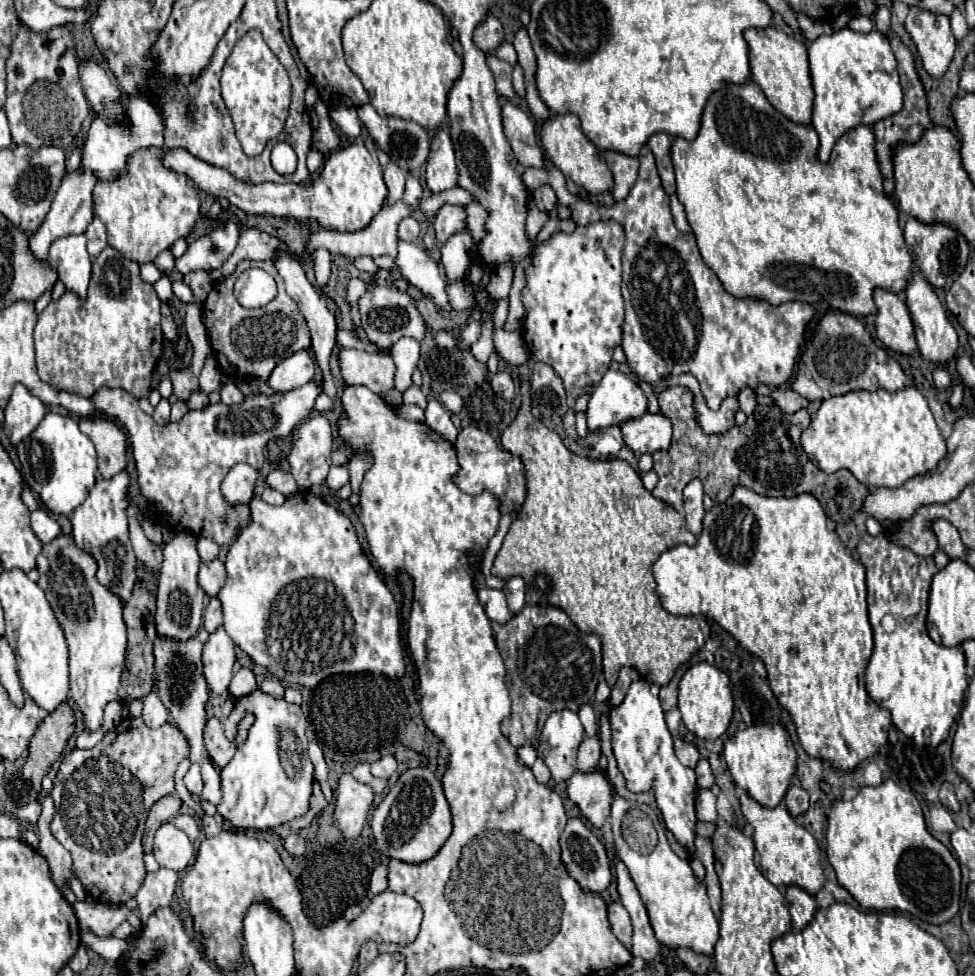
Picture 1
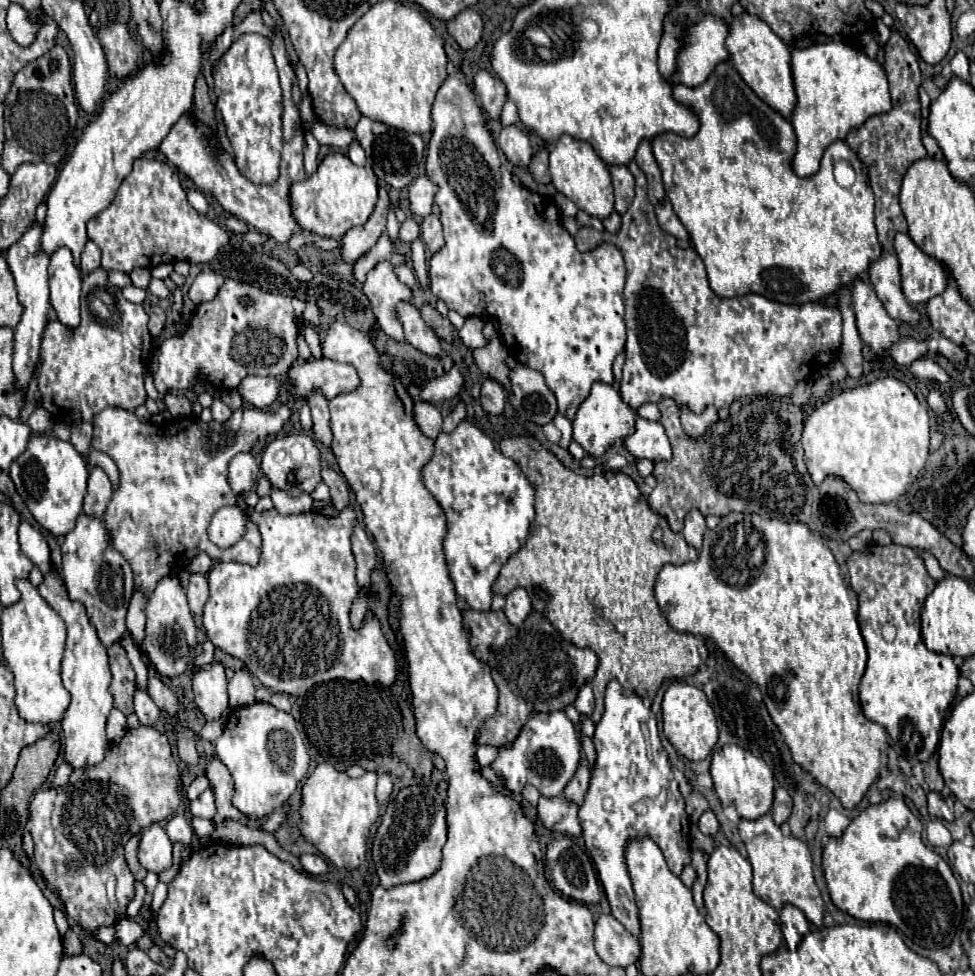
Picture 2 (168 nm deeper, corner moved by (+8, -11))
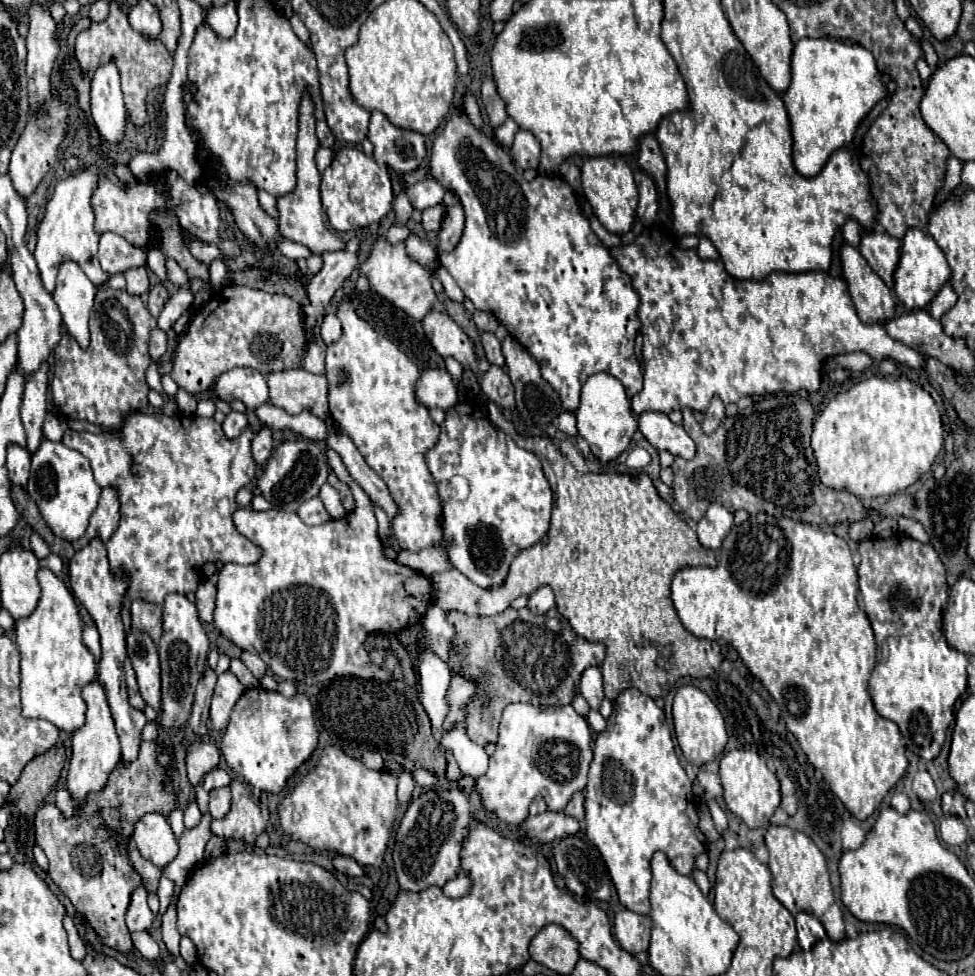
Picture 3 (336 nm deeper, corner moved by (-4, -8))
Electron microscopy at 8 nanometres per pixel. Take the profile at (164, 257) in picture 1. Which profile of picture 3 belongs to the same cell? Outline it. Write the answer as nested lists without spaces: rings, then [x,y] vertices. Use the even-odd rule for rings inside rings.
[[[145,267],[127,269],[125,271],[125,279],[127,279],[127,291],[131,295],[143,295],[151,287],[151,279],[149,279],[149,273],[147,273]]]

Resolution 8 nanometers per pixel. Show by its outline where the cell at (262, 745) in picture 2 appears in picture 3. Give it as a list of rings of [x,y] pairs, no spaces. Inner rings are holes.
[[[251,687],[237,701],[231,721],[223,733],[221,753],[227,765],[249,785],[259,785],[267,793],[281,793],[293,773],[317,749],[317,727],[313,707],[303,693],[285,699],[277,691]]]

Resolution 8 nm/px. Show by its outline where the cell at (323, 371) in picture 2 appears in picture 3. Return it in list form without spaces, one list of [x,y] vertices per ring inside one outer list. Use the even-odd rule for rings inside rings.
[[[297,367],[297,369],[289,369],[289,371],[281,371],[281,373],[269,373],[267,383],[269,383],[269,393],[271,393],[271,403],[275,407],[281,407],[291,415],[311,411],[317,417],[329,417],[329,399],[327,399],[329,379],[325,377],[325,373],[315,375],[303,367]]]

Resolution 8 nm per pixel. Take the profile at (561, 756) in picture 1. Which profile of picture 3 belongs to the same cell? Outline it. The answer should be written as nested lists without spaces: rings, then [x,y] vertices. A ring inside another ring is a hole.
[[[511,703],[503,711],[499,741],[489,769],[477,779],[485,809],[493,811],[505,823],[519,823],[527,817],[529,803],[541,795],[551,811],[563,811],[575,791],[583,791],[587,771],[593,761],[591,731],[571,705],[533,707],[529,703]]]

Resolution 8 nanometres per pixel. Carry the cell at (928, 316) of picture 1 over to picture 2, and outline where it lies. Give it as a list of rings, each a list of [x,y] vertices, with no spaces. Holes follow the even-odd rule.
[[[883,250],[881,258],[873,260],[869,264],[869,282],[875,288],[879,300],[883,302],[885,310],[905,324],[917,324],[919,312],[913,310],[913,306],[905,300],[901,292],[901,274],[899,274],[899,262],[893,252]]]

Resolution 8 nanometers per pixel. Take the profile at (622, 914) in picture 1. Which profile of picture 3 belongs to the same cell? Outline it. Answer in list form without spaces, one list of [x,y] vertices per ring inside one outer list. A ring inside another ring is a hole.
[[[619,911],[613,919],[613,935],[621,949],[631,955],[647,951],[651,933],[651,919],[633,911]]]

